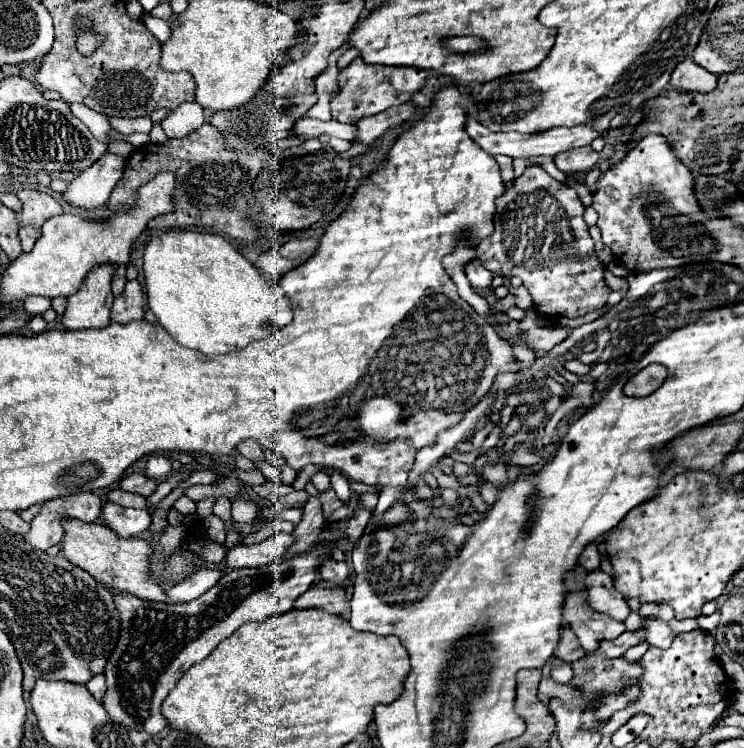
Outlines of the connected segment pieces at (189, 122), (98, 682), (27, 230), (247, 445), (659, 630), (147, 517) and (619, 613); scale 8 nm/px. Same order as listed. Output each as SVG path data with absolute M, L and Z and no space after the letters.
M184 102L167 114L161 126L169 138L183 138L197 130L203 122L203 108L197 102Z
M95 676L95 678L91 678L87 684L87 690L99 700L99 702L103 702L103 698L105 698L105 692L107 692L107 684L105 684L105 676Z
M27 224L27 226L23 226L21 230L19 230L19 238L21 238L21 246L23 246L23 252L27 252L27 250L31 250L33 246L35 246L35 242L39 240L39 236L41 236L41 230L39 228L35 228L35 226L31 226L31 224Z
M243 440L243 442L239 442L237 450L239 450L239 454L243 454L245 458L249 458L251 462L255 462L255 460L265 460L265 454L263 454L261 446L257 444L257 440Z
M651 620L649 626L647 626L647 642L649 642L651 646L669 648L675 636L677 636L677 632L673 632L673 630L669 628L669 624L663 622L663 620Z
M107 502L103 506L103 518L111 530L115 530L123 538L133 538L145 532L151 524L151 514L147 510L123 508L115 502Z
M603 570L591 572L587 576L587 604L591 610L609 614L615 620L625 620L629 616L627 600L615 590L611 576L607 576Z

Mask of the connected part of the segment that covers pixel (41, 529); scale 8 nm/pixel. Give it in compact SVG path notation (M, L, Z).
M79 492L73 496L55 498L43 504L41 512L33 518L31 530L23 536L31 546L47 550L65 536L63 520L75 518L83 522L95 522L99 518L99 496L93 492Z

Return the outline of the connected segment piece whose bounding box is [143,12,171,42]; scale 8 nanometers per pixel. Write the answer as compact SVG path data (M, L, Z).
M145 12L145 16L143 16L143 22L149 26L149 30L153 32L153 36L155 36L159 42L169 40L169 34L171 34L169 22L159 20L159 18L149 18L149 14L147 14L147 12Z

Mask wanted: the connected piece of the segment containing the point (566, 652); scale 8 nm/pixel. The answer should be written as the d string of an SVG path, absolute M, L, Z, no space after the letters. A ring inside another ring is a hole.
M563 634L559 646L561 646L561 648L555 650L553 658L559 658L559 660L563 660L563 662L567 662L567 664L571 664L571 662L575 662L575 660L581 660L581 658L585 656L585 650L579 646L575 634Z

